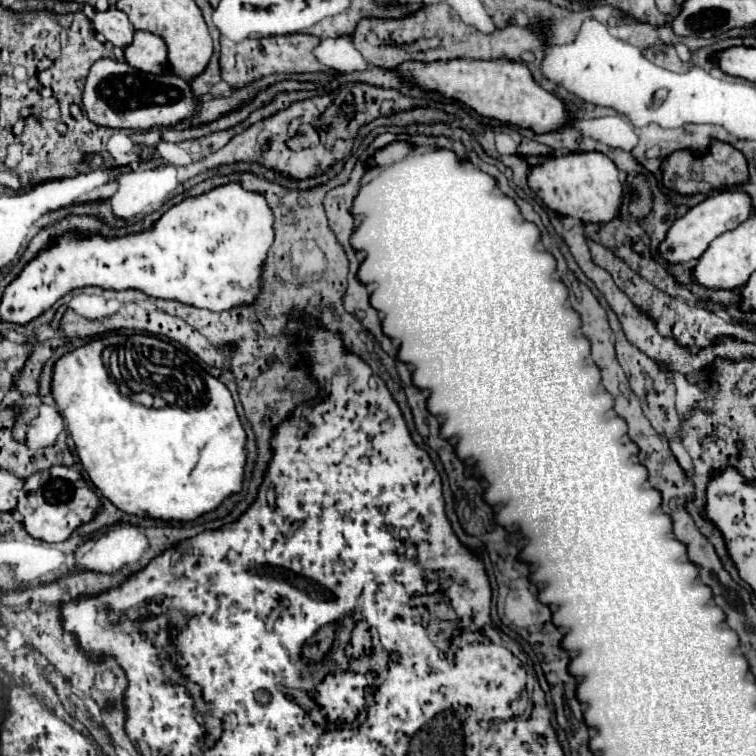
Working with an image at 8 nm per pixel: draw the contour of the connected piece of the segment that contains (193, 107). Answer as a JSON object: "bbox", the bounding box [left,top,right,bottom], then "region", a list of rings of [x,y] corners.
{"bbox":[83,60,197,130],"region":[[[97,60],[83,88],[83,106],[89,120],[107,128],[131,128],[149,130],[155,126],[175,126],[197,112],[197,102],[191,94],[191,86],[185,78],[173,74],[147,74],[135,70],[127,62]]]}

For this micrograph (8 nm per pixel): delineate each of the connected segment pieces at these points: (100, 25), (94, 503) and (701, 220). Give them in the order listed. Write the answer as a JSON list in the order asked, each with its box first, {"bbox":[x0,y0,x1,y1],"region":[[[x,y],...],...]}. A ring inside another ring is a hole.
[{"bbox":[91,6,135,48],"region":[[[113,6],[109,10],[105,10],[105,12],[95,10],[95,14],[91,18],[91,24],[93,24],[95,32],[103,34],[105,40],[109,40],[113,46],[119,46],[119,48],[129,44],[129,40],[133,38],[133,30],[135,30],[129,24],[125,12],[117,10]]]},{"bbox":[15,466,99,542],"region":[[[55,466],[45,472],[35,472],[25,480],[15,498],[27,534],[45,542],[63,542],[79,524],[89,522],[99,508],[97,494],[85,484],[75,468],[67,466]]]},{"bbox":[659,190,755,264],"region":[[[731,190],[715,192],[713,196],[705,198],[703,202],[693,206],[687,214],[683,214],[681,218],[675,220],[675,224],[669,228],[669,234],[663,240],[663,244],[659,246],[659,250],[661,250],[663,258],[667,258],[673,264],[683,264],[683,262],[695,260],[709,248],[711,240],[715,240],[723,232],[733,230],[735,226],[743,224],[751,214],[755,214],[755,210],[753,210],[753,202],[751,202],[749,194],[739,192],[739,190],[737,192],[731,192]]]}]

